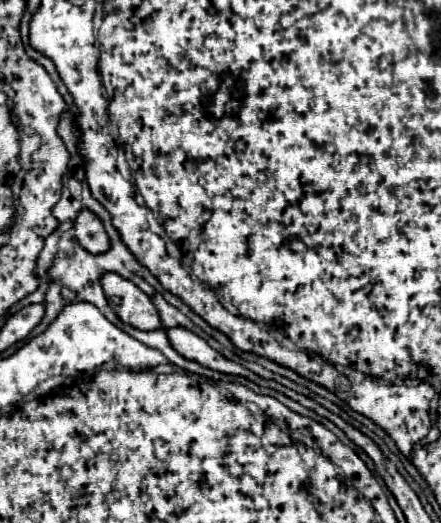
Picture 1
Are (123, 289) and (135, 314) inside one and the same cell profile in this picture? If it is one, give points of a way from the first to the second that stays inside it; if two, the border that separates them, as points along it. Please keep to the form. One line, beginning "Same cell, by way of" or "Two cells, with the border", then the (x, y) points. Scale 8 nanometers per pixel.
Same cell, by way of (130, 295)

